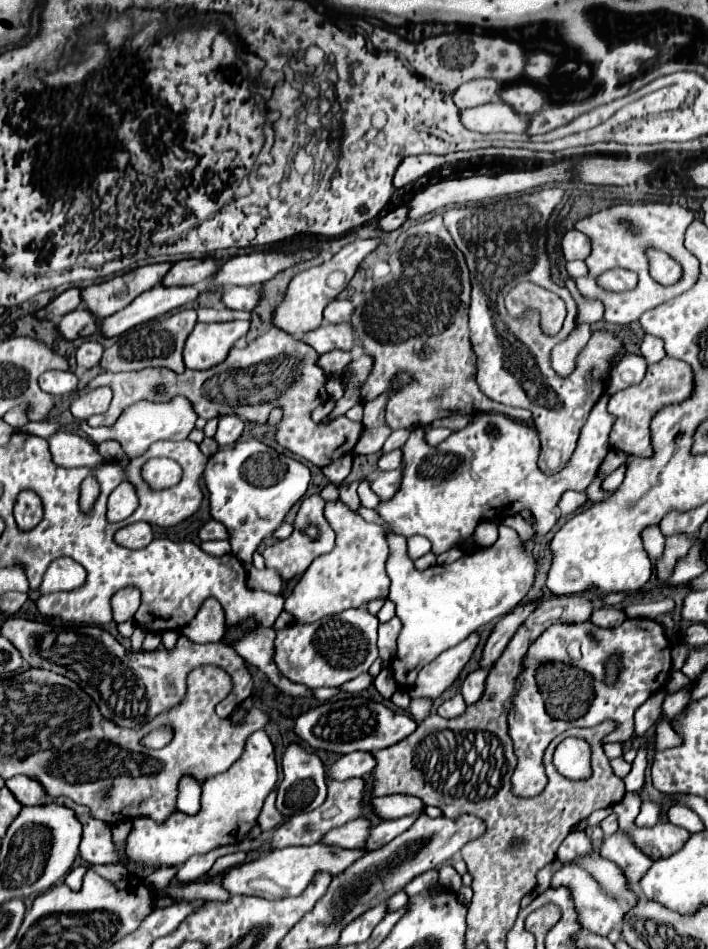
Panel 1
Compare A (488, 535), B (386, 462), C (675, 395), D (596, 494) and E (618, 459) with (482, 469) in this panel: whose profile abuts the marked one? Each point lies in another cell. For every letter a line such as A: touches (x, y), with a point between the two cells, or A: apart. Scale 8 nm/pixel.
A: touches (478, 524)
B: touches (401, 458)
C: touches (614, 421)
D: touches (591, 482)
E: touches (602, 461)

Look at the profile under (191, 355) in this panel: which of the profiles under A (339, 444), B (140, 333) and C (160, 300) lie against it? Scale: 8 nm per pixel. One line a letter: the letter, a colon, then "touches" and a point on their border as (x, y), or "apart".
A: touches (211, 366)
B: touches (184, 345)
C: apart

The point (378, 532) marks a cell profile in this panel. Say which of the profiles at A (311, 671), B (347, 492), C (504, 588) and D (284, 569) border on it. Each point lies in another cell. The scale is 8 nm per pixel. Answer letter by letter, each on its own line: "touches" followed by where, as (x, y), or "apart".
A: touches (329, 614)
B: touches (348, 506)
C: touches (387, 545)
D: touches (335, 539)

